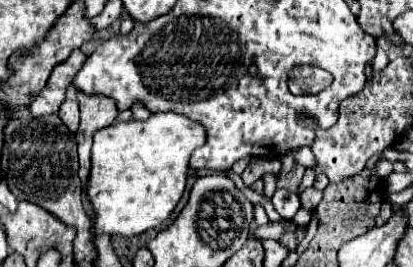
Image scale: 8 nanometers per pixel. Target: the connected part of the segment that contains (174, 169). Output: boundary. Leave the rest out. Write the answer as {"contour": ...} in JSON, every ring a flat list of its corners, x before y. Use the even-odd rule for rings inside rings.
{"contour":[[173,111,153,113,147,121,131,119,95,131,91,171,83,189,95,211,93,233,131,237,167,221,183,195,189,155,201,143,205,143,205,129]]}

